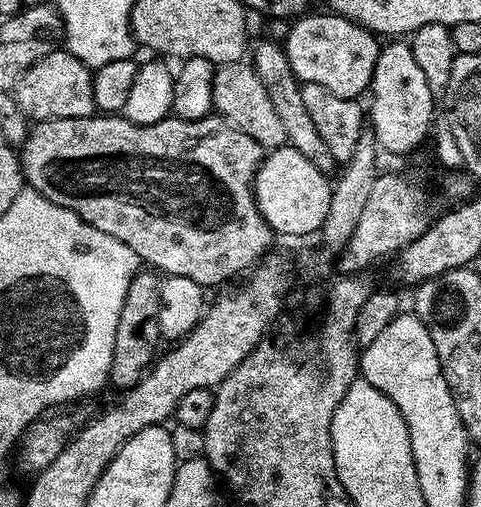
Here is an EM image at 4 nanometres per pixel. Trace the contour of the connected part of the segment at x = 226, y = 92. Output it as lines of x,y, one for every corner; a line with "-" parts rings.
250,62
224,63
216,66
213,77
213,101
214,110
222,115
227,122
234,125
241,133
249,133
253,141
257,141
265,149
274,149
287,143
285,125
281,125
281,117
277,115
277,109
273,109
273,101
269,99
265,91
265,85
257,77
254,66

